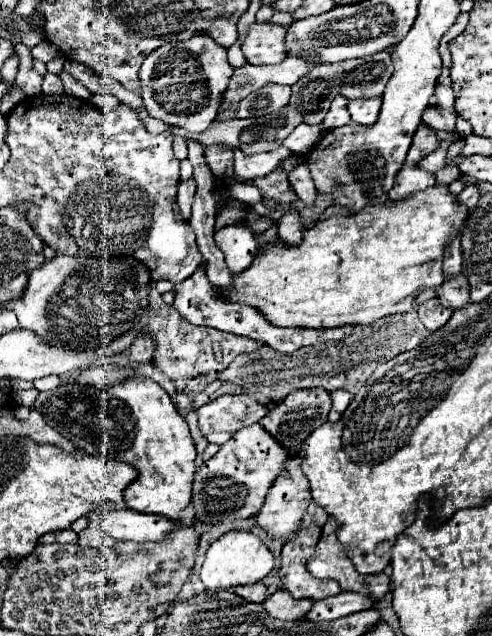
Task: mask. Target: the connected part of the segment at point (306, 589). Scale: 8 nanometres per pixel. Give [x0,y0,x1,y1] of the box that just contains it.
[279,526,341,600]

